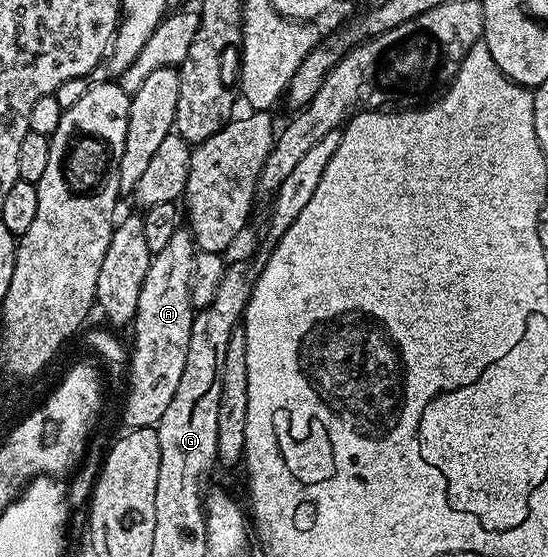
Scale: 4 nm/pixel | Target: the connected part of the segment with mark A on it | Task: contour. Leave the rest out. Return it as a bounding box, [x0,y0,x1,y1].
[123,226,198,429]

